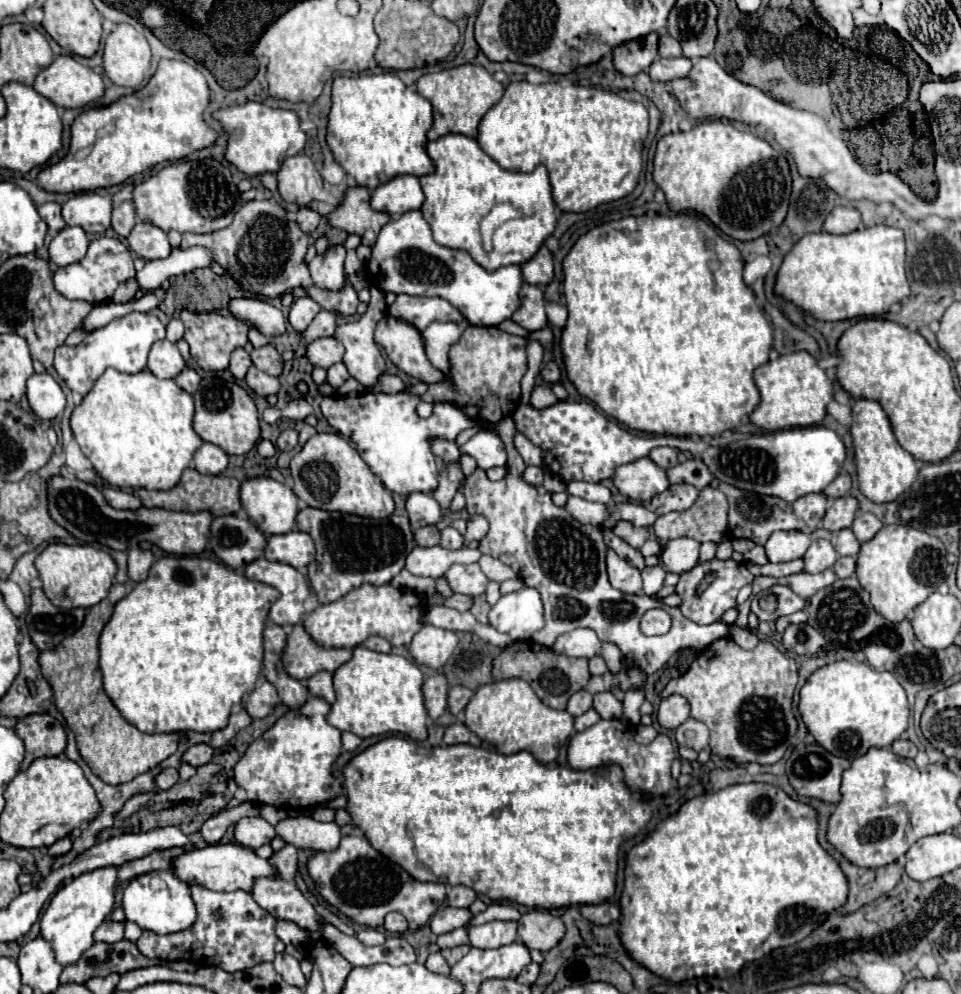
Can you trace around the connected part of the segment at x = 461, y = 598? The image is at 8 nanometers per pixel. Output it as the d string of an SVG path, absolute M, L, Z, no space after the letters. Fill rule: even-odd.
M452 595L452 597L448 597L446 601L444 601L444 605L446 607L452 607L452 609L456 609L456 611L466 611L468 607L472 607L472 599L470 597L466 597L466 595Z

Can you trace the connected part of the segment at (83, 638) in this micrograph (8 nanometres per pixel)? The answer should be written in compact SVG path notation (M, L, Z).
M114 583L108 591L108 597L86 611L84 625L76 633L66 637L54 649L42 651L38 657L40 671L54 691L56 709L64 715L66 725L72 727L82 759L88 763L92 773L108 785L132 781L136 775L156 767L166 757L170 757L178 745L176 733L150 735L138 731L120 715L120 711L102 689L102 673L98 671L98 637L112 617L116 601L120 601L124 595L124 585Z

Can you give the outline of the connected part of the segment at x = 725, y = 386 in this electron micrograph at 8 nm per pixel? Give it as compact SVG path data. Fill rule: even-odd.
M680 213L680 215L642 215L642 217L624 217L618 221L608 221L584 233L570 253L564 257L564 297L568 307L568 321L560 335L560 349L564 355L566 375L578 389L578 393L590 401L594 401L606 415L624 423L630 429L654 435L720 435L726 429L732 429L740 423L744 415L750 415L760 401L760 393L754 385L752 373L756 367L768 361L768 353L772 349L772 325L760 311L754 301L752 291L742 281L744 261L740 251L726 239L722 239L714 227L698 215ZM584 363L588 363L588 371L600 371L600 375L584 375Z

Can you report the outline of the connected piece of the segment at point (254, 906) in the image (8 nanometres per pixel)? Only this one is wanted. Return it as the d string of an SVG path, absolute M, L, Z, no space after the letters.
M192 885L192 897L198 907L196 923L186 931L170 935L156 935L152 931L144 931L136 943L142 955L160 961L190 961L198 967L214 965L228 973L244 971L258 963L274 959L274 945L278 941L274 933L276 919L268 911L264 911L250 893L216 893L200 885Z

